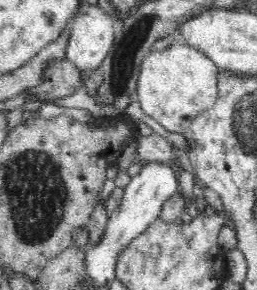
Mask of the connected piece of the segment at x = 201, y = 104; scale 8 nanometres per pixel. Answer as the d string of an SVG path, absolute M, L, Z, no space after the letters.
M172 43L162 51L152 50L143 56L137 78L136 91L140 105L146 115L156 119L168 131L182 133L198 114L209 110L214 105L219 94L218 77L222 72L222 69L213 59L210 59L209 55L206 55L206 52L190 44Z

